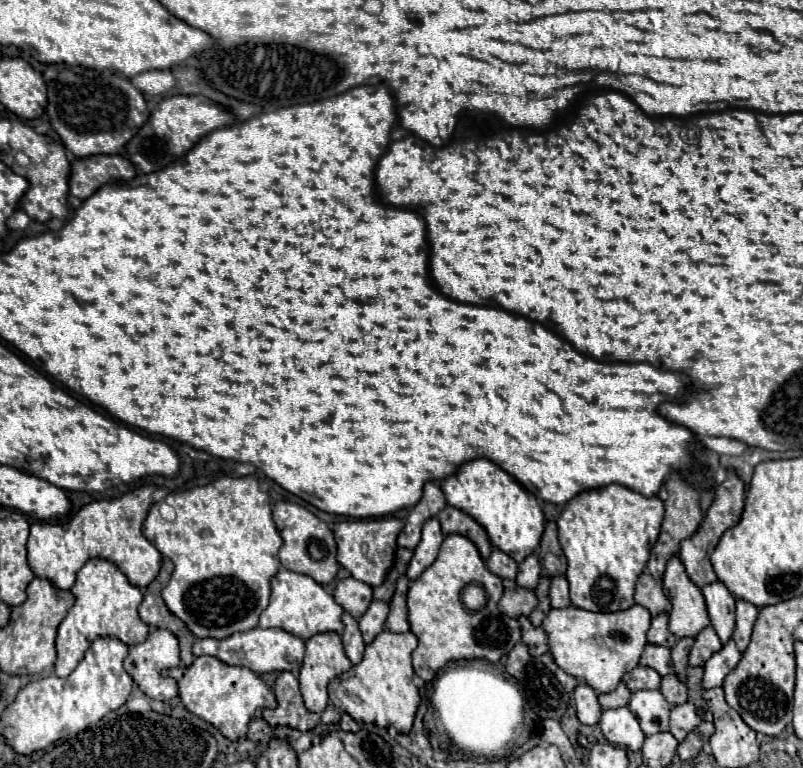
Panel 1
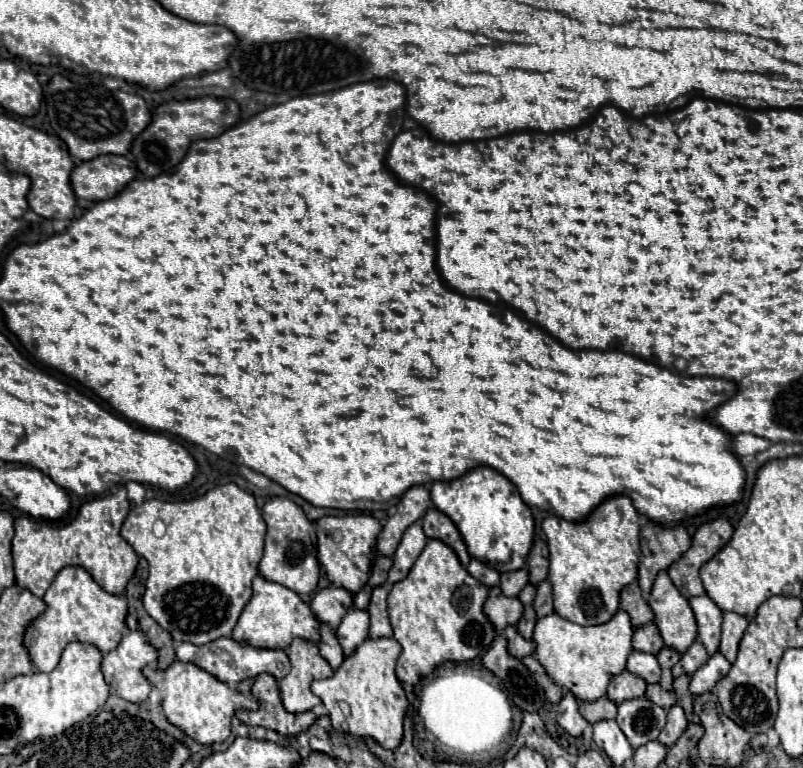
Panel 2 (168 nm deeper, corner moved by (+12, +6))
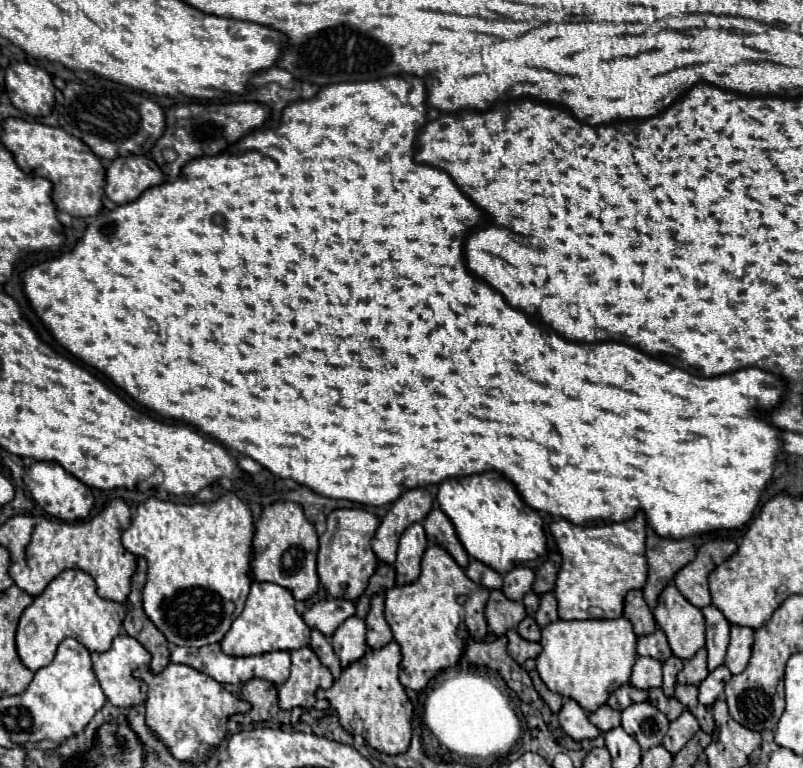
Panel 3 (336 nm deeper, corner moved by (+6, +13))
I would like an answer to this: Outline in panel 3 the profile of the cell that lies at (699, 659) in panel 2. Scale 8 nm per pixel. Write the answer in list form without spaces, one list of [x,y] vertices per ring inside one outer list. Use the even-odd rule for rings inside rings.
[[[699,649],[693,659],[685,661],[685,667],[677,677],[677,683],[699,687],[699,683],[705,679],[705,675],[709,675],[709,671],[707,671],[707,651]]]

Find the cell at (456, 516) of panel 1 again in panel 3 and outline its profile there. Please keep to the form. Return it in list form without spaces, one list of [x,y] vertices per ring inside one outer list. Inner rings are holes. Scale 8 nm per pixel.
[[[433,509],[425,521],[423,521],[423,529],[427,533],[427,539],[439,547],[445,547],[445,551],[449,551],[449,555],[457,561],[457,565],[461,569],[467,567],[469,563],[469,555],[465,553],[463,545],[459,543],[457,535],[455,535],[455,529],[449,521],[449,517],[441,511],[441,509]]]

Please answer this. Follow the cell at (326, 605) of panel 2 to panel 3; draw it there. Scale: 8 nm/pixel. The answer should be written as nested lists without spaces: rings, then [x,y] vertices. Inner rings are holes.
[[[325,599],[315,603],[305,615],[303,621],[309,629],[317,629],[325,637],[331,637],[335,629],[355,613],[355,605],[345,599]]]

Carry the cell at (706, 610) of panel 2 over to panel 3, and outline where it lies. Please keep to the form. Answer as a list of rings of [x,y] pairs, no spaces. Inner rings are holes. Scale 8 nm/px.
[[[713,605],[703,609],[705,621],[707,621],[707,653],[709,653],[709,671],[713,671],[713,667],[723,665],[725,653],[727,653],[727,645],[729,645],[729,621],[723,617],[723,613],[719,609],[715,609]]]

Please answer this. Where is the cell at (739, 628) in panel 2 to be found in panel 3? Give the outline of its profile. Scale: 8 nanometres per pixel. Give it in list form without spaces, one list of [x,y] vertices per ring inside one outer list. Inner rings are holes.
[[[731,627],[731,643],[727,649],[727,657],[725,657],[725,667],[729,667],[729,671],[733,675],[741,673],[749,659],[751,659],[751,649],[753,649],[753,631],[747,627]]]

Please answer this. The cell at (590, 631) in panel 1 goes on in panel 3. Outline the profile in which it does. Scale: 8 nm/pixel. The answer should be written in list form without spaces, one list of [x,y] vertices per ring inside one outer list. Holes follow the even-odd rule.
[[[587,619],[555,621],[541,629],[543,651],[537,657],[537,671],[549,691],[573,699],[581,709],[593,713],[607,703],[609,695],[629,683],[631,667],[637,659],[637,637],[629,619]]]

